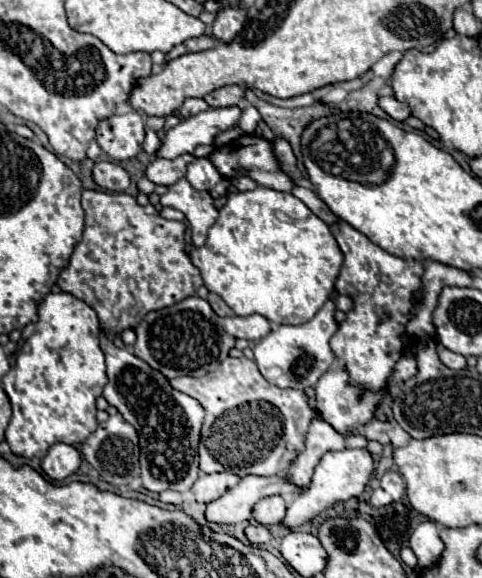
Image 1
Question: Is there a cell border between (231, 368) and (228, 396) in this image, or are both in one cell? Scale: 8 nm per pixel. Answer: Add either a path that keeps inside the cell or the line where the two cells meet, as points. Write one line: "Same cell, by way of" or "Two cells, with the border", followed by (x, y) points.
Same cell, by way of (222, 382)

